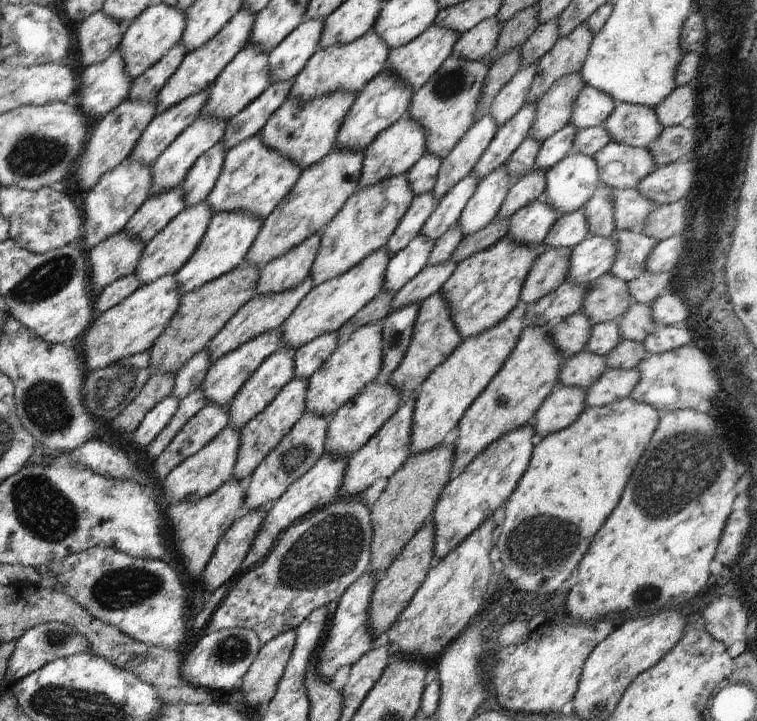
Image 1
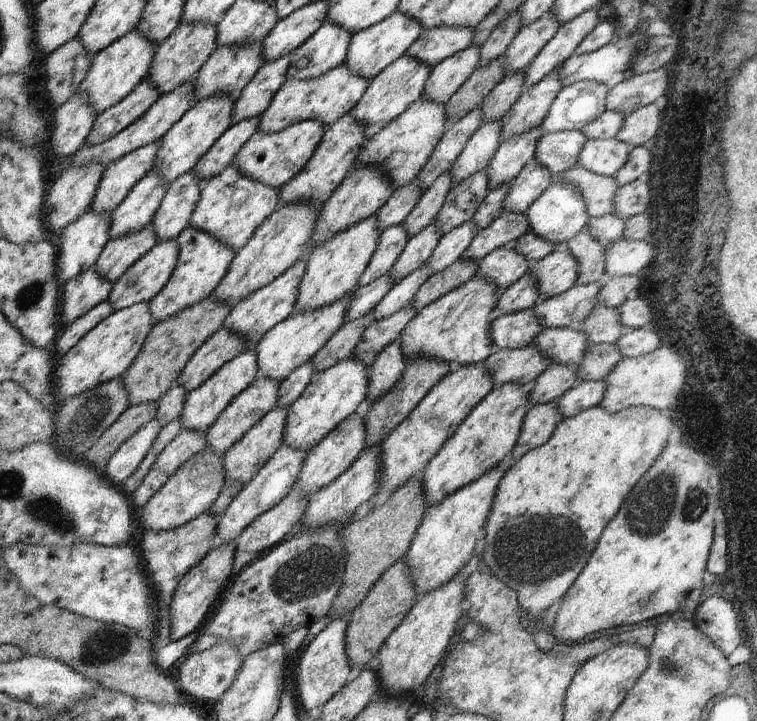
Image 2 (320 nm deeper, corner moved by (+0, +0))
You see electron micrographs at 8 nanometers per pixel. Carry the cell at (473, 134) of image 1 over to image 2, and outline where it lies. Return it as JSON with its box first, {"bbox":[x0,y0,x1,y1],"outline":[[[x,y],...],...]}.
{"bbox":[401,172,453,238],"outline":[[[448,172],[441,174],[428,190],[424,190],[416,206],[410,211],[401,226],[408,238],[416,236],[428,225],[433,224],[444,204],[446,195],[453,186],[451,172]]]}

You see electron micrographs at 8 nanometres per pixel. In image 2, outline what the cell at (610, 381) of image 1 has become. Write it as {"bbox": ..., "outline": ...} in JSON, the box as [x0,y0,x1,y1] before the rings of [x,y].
{"bbox":[556,381,605,419],"outline":[[[580,381],[556,400],[557,409],[564,419],[576,416],[588,407],[598,406],[605,392],[604,381]]]}

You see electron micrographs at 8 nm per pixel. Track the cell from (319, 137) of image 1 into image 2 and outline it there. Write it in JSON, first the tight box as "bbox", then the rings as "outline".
{"bbox":[233,120,325,189],"outline":[[[310,120],[296,123],[274,134],[256,132],[239,150],[233,162],[234,167],[264,186],[279,189],[304,168],[319,145],[325,129],[321,122]]]}

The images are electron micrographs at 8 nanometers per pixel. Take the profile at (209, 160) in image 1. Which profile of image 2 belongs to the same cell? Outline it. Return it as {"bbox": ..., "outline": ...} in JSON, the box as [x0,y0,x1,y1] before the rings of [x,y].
{"bbox":[150,171,202,241],"outline":[[[192,171],[180,175],[168,185],[150,224],[159,241],[175,239],[189,225],[196,203],[200,200],[202,185]]]}

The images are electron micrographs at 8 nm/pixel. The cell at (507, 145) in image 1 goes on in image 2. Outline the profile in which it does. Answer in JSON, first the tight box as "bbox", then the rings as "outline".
{"bbox":[433,170,490,235],"outline":[[[485,170],[454,185],[446,195],[444,204],[433,224],[439,228],[442,235],[462,226],[471,220],[489,190],[490,186]]]}

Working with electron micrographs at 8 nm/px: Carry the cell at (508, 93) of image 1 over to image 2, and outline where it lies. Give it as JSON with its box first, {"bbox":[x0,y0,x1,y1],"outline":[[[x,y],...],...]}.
{"bbox":[450,121,501,185],"outline":[[[498,121],[483,123],[472,135],[450,170],[453,185],[487,168],[490,159],[498,150],[500,129],[501,124]]]}

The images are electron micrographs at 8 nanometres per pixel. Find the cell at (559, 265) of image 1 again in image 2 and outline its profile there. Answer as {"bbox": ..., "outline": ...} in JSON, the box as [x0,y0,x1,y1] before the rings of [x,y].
{"bbox":[496,274,539,314],"outline":[[[526,274],[518,282],[500,291],[496,303],[496,314],[514,314],[533,309],[539,292],[535,278]]]}

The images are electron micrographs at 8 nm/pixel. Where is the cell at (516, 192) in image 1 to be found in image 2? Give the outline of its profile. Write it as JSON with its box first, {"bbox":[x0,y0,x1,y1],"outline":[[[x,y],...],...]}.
{"bbox":[459,210,530,262],"outline":[[[502,210],[501,215],[490,226],[476,232],[470,246],[462,253],[459,260],[478,262],[493,250],[504,245],[512,245],[528,230],[530,228],[524,213]]]}

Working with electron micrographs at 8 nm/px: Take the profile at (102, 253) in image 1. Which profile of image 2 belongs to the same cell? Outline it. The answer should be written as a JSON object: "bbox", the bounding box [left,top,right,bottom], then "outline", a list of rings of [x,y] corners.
{"bbox":[60,269,113,325],"outline":[[[88,269],[62,284],[60,292],[60,312],[62,324],[68,325],[84,316],[92,307],[107,300],[113,284]]]}

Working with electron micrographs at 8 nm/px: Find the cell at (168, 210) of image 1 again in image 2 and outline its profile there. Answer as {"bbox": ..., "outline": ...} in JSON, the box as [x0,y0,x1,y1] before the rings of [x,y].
{"bbox":[92,226,158,284],"outline":[[[152,226],[110,239],[92,270],[114,284],[129,266],[140,260],[158,241]]]}

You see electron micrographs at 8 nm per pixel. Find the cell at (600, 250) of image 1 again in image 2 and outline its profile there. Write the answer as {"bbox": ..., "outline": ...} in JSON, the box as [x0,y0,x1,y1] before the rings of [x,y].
{"bbox":[528,250,577,299],"outline":[[[553,250],[531,264],[528,274],[535,278],[539,294],[546,294],[546,298],[551,299],[575,285],[577,268],[577,260],[569,250]]]}

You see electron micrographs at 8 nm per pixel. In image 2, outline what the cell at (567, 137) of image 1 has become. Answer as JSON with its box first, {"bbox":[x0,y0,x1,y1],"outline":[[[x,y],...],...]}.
{"bbox":[503,161,554,213],"outline":[[[528,161],[520,174],[511,180],[509,191],[503,202],[503,210],[511,213],[525,213],[528,207],[554,182],[551,172],[536,162]]]}

